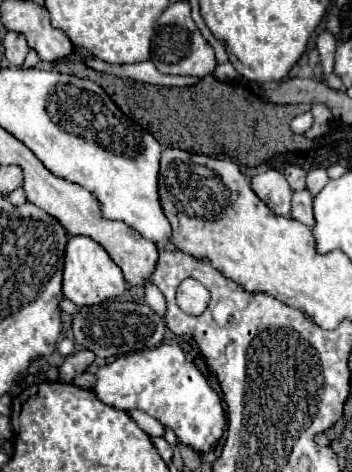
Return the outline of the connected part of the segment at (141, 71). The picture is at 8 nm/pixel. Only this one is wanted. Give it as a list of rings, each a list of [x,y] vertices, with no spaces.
[[[86,56],[82,58],[82,62],[96,70],[96,72],[104,72],[104,74],[112,74],[112,76],[120,76],[120,78],[132,78],[132,80],[140,80],[140,82],[148,82],[148,84],[158,84],[158,86],[192,86],[198,84],[200,78],[192,78],[192,76],[166,76],[160,74],[156,70],[156,66],[148,60],[148,62],[140,62],[140,64],[132,64],[132,66],[114,66],[114,64],[106,64],[94,56]]]

